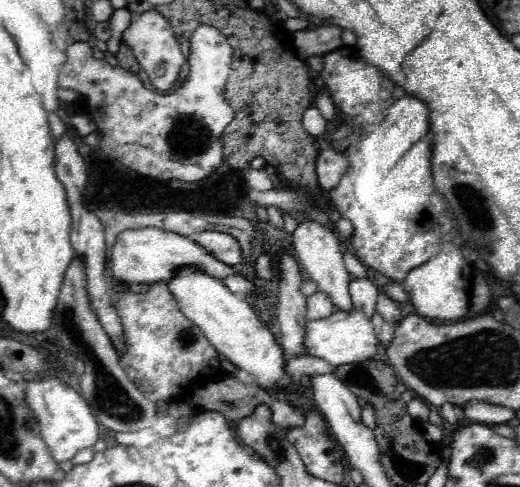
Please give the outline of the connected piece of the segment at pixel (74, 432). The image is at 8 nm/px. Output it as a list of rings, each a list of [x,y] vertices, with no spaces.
[[[46,376],[36,382],[26,382],[26,404],[38,420],[38,432],[56,462],[70,460],[78,450],[92,448],[98,440],[100,430],[96,418],[90,412],[90,406],[74,388],[64,384],[58,376]]]

